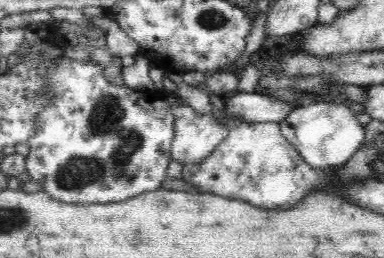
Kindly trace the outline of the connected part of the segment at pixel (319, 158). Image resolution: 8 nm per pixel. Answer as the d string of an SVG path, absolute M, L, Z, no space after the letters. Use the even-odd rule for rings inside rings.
M319 102L305 108L293 108L279 122L279 127L303 161L317 171L342 167L365 142L365 129L355 118L355 113L347 106L341 106L341 103Z

